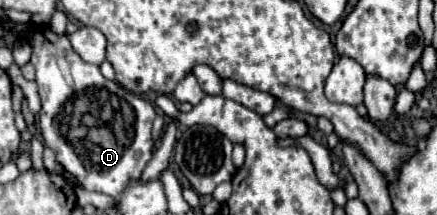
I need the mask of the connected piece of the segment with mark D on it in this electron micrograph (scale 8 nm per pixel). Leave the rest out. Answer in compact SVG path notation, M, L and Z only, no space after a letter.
M27 31L27 37L33 45L31 63L37 71L37 89L41 97L41 113L39 113L39 127L43 135L45 147L53 149L57 161L65 167L67 173L75 175L79 183L87 191L105 193L111 197L119 197L129 181L139 179L143 167L151 159L153 153L153 139L151 139L151 125L155 119L155 107L141 99L135 93L125 91L119 83L109 81L101 75L97 65L89 65L75 51L71 51L71 43L67 35L55 35L53 31Z

